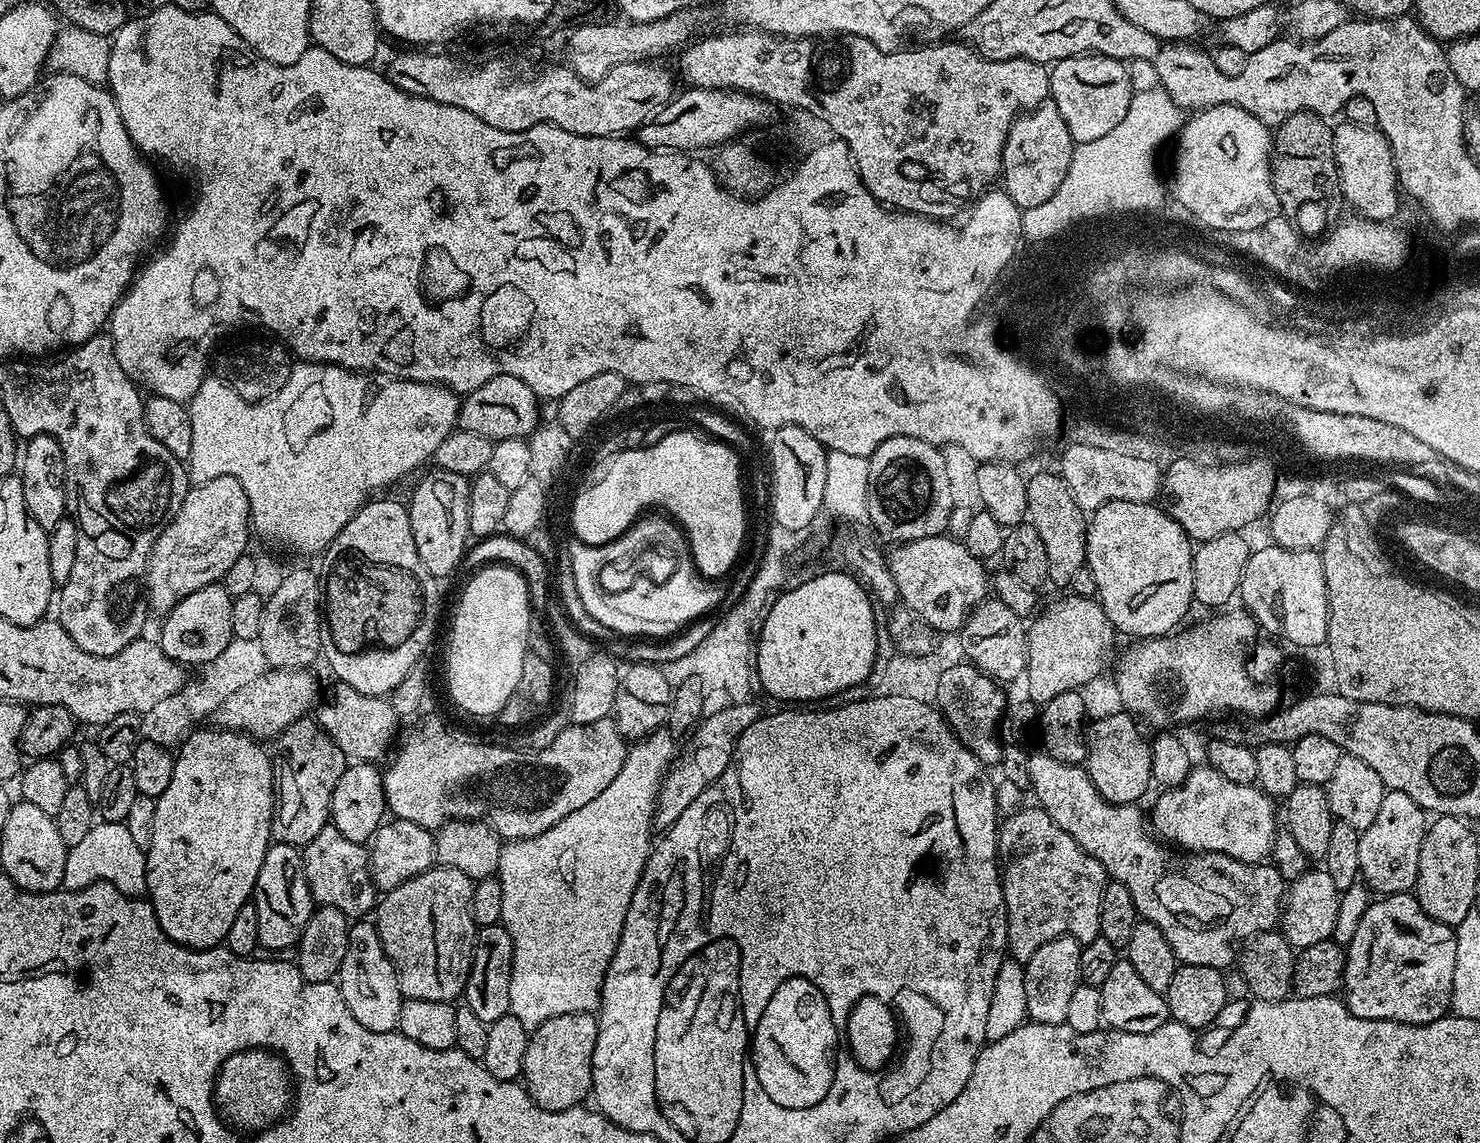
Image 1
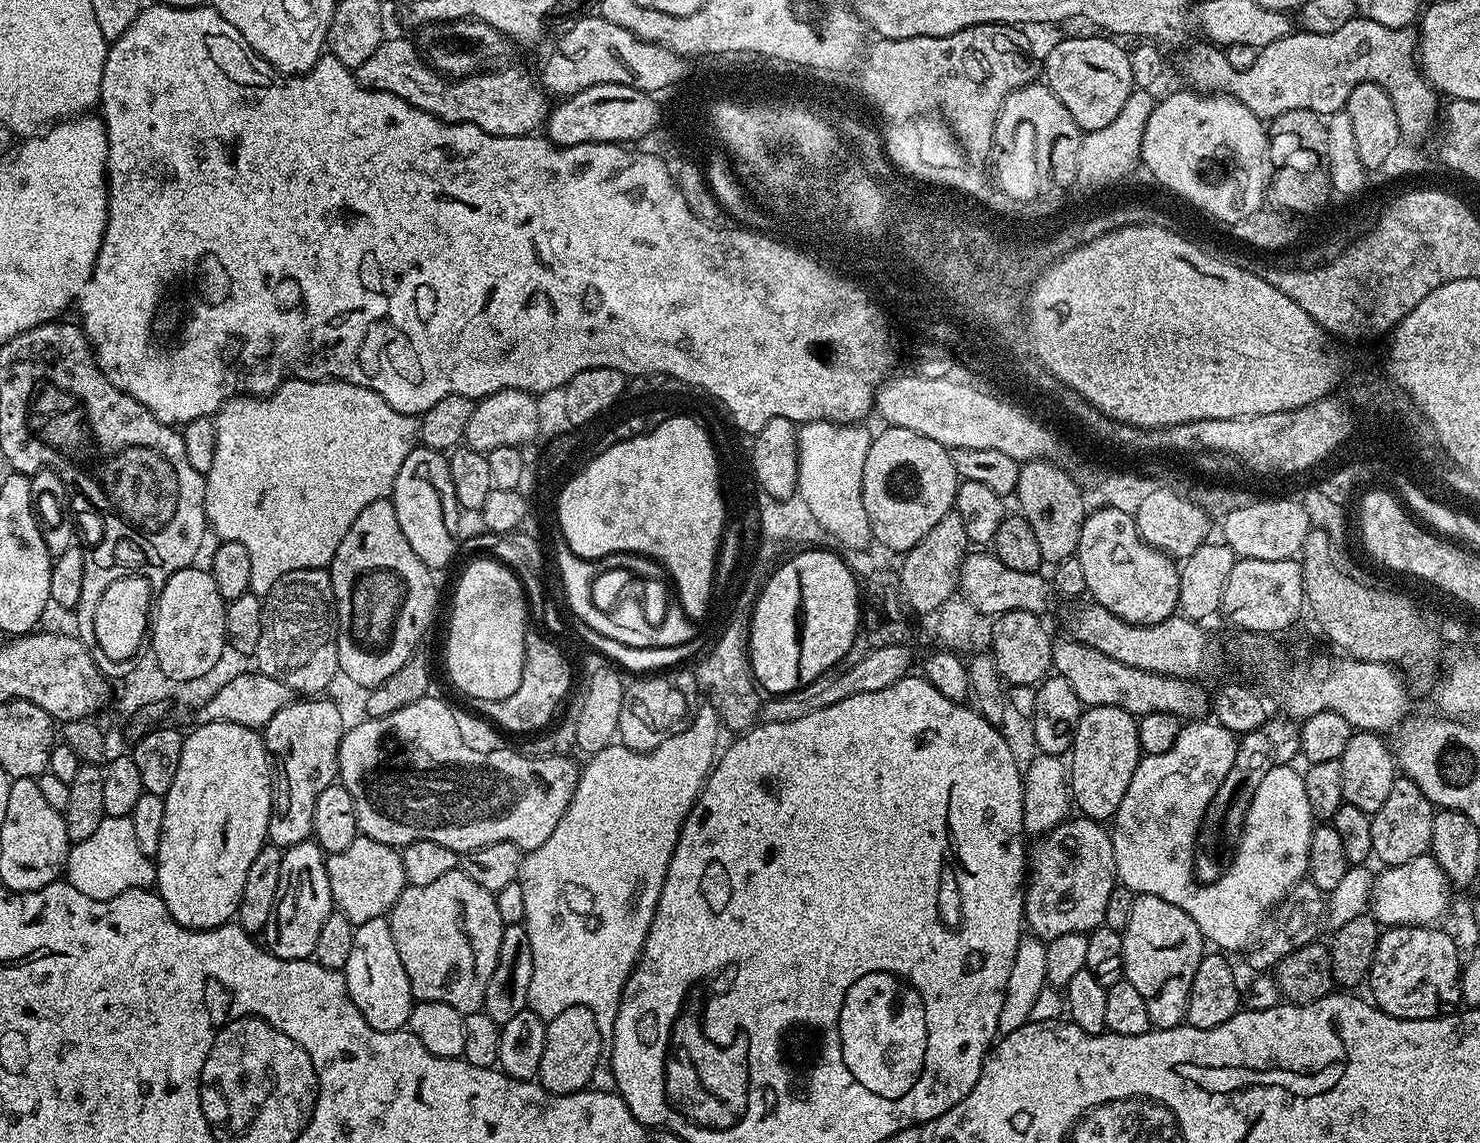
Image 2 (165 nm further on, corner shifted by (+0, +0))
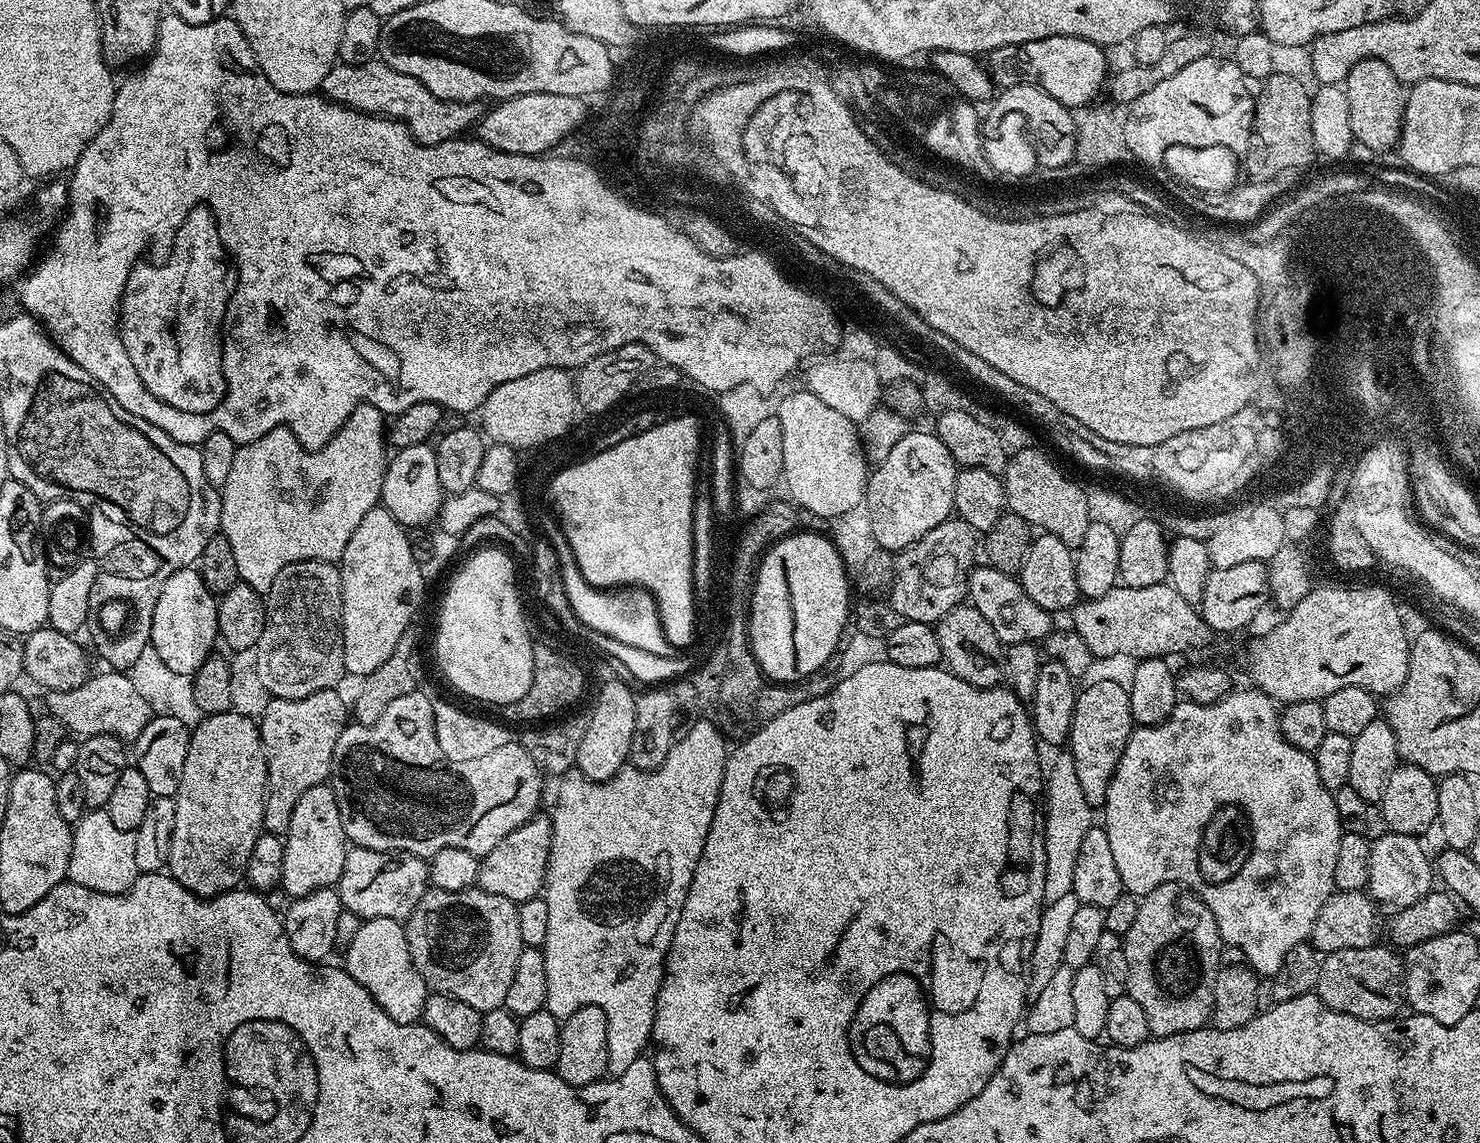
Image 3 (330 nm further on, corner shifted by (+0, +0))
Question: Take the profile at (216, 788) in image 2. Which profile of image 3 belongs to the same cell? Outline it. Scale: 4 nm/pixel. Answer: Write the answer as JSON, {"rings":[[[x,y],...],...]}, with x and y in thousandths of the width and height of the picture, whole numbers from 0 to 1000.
{"rings":[[[157,621],[139,626],[129,638],[129,642],[123,684],[118,697],[118,730],[115,733],[112,759],[120,773],[126,775],[126,779],[140,786],[155,780],[165,770],[169,744],[172,744],[172,737],[178,724],[178,690],[181,688],[181,675],[176,638],[170,626]]]}

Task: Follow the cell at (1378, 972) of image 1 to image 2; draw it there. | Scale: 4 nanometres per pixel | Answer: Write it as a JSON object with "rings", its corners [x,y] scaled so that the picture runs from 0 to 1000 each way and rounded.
{"rings":[[[947,809],[933,815],[926,862],[926,874],[936,887],[948,892],[968,892],[970,889],[979,888],[987,878],[988,836],[983,824],[972,813]]]}

